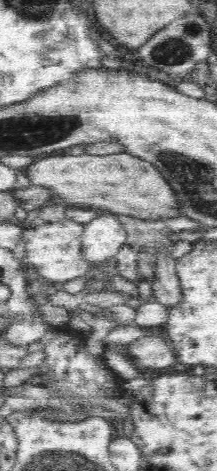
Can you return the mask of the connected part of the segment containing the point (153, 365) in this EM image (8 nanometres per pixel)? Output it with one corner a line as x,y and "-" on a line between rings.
142,336
125,348
125,353
133,363
141,364
148,369
166,369
177,363
175,351
158,336

